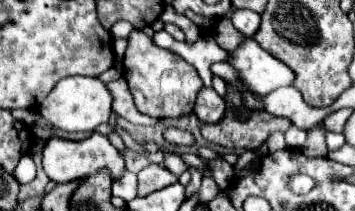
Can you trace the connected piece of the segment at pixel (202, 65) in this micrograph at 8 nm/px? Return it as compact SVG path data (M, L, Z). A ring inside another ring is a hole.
M161 30L152 37L154 43L180 55L186 62L193 65L205 87L213 88L210 66L216 62L226 62L228 52L218 46L211 35L200 36L193 44L175 40L169 33Z

